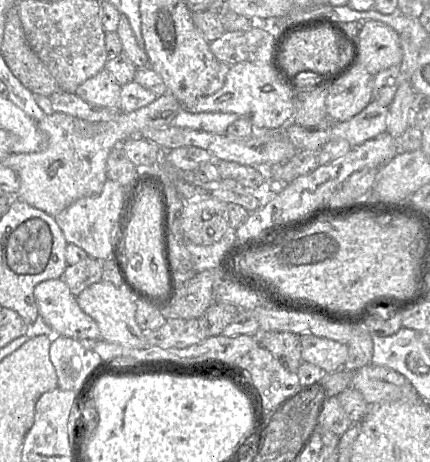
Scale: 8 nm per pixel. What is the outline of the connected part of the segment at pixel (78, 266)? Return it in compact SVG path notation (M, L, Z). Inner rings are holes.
M90 256L79 262L67 265L61 278L71 293L77 296L84 288L101 280L102 261Z

